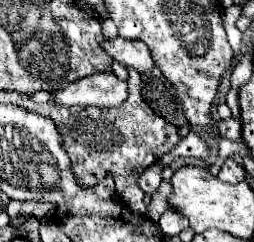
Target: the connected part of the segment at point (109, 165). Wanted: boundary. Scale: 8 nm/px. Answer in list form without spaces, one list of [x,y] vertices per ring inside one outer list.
[[[132,68],[128,70],[128,90],[130,96],[124,104],[116,108],[96,108],[96,106],[56,106],[44,104],[38,108],[40,114],[52,118],[62,134],[64,148],[72,160],[72,172],[78,186],[94,186],[106,174],[110,174],[116,182],[116,190],[120,192],[124,204],[134,214],[144,214],[146,206],[142,202],[144,192],[138,188],[140,174],[156,164],[164,154],[168,154],[178,142],[178,128],[154,114],[154,110],[140,96],[140,74]]]

